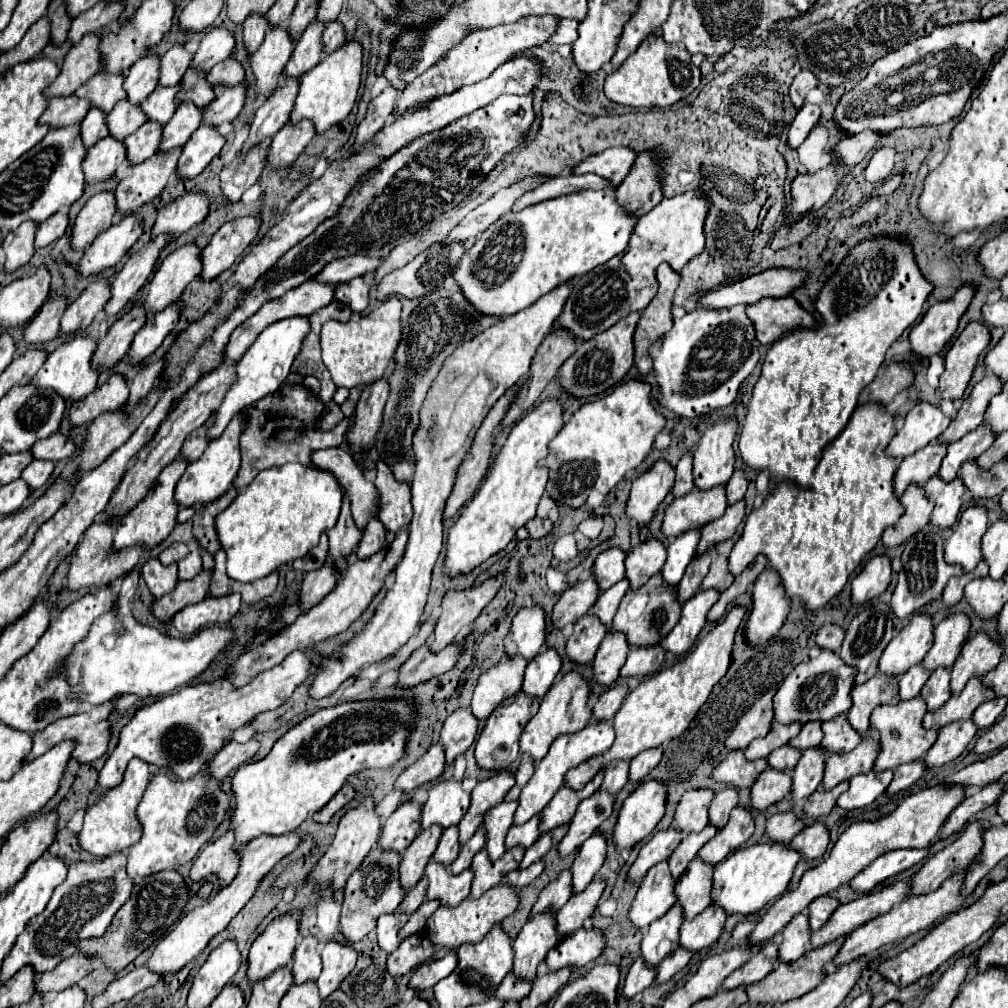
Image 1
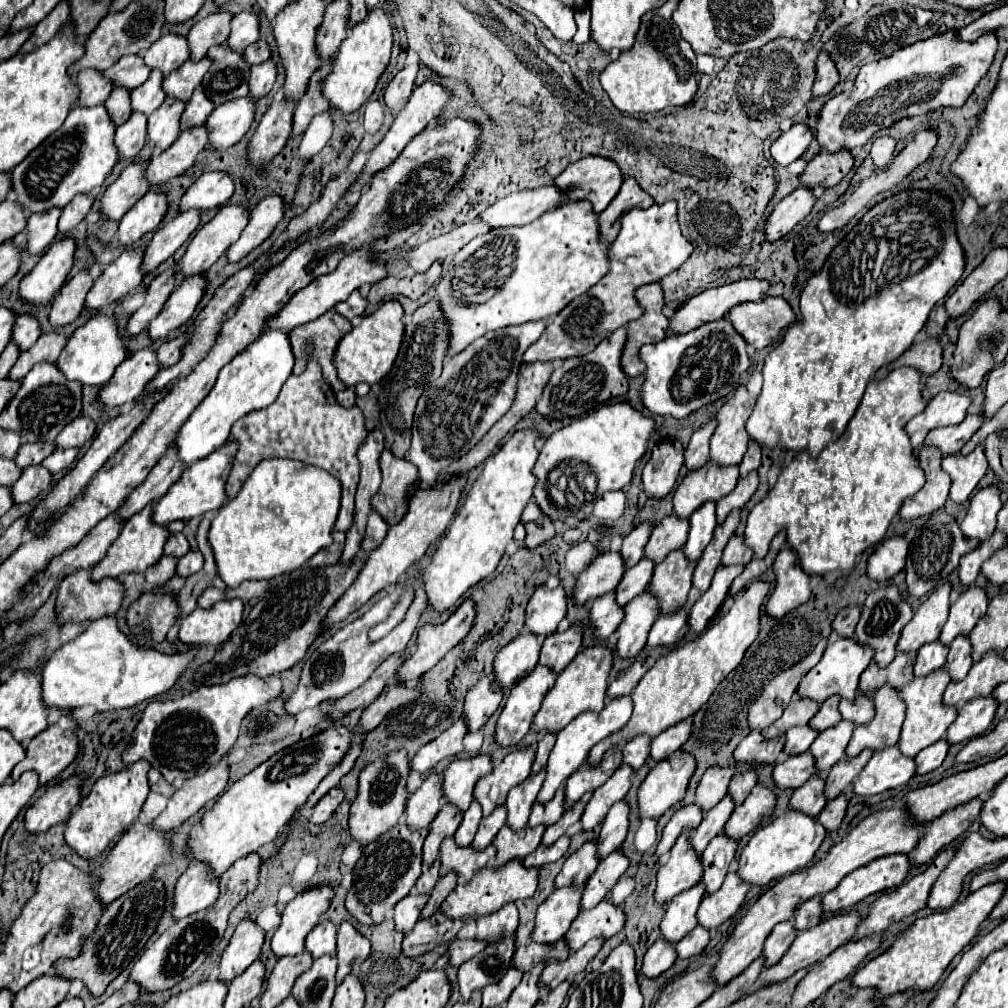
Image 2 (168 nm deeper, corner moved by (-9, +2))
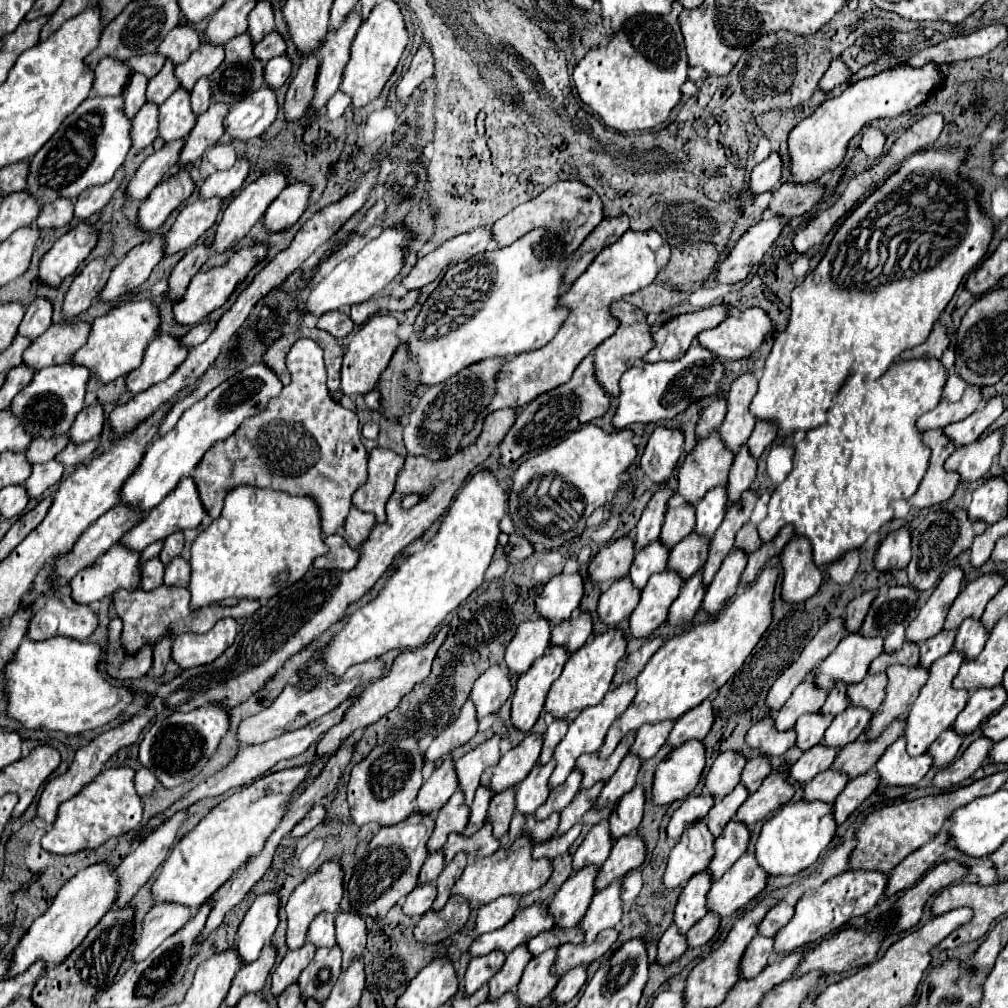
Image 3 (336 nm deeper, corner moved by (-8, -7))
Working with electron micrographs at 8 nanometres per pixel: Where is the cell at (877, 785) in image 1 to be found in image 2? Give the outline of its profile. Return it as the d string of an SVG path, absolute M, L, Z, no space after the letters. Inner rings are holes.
M899 745L875 751L869 763L853 781L855 795L877 795L905 785L915 775L915 761L901 755Z

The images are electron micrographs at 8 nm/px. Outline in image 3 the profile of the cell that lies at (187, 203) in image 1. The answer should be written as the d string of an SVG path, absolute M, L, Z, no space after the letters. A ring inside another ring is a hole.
M238 158L230 170L214 172L212 176L208 176L204 180L204 184L200 188L200 198L228 200L242 188L246 176L248 176L248 162L244 158Z

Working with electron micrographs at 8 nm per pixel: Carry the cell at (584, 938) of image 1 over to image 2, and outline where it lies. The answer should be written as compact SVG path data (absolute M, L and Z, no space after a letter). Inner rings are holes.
M609 897L597 903L593 909L581 909L577 919L571 923L565 941L571 951L581 949L589 939L603 935L605 939L617 935L625 923L625 913L621 907L613 905Z

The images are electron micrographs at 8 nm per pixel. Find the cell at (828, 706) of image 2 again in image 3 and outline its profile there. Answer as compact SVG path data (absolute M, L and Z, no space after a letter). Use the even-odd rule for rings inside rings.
M836 684L830 694L826 704L820 708L820 714L830 714L830 716L838 716L838 712L844 712L848 708L848 698L846 698L846 688L844 684Z

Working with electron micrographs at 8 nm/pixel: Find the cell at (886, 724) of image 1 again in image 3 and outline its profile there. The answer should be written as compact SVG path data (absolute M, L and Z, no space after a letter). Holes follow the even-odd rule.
M952 650L948 656L936 660L936 662L932 664L932 668L928 670L928 680L926 680L926 684L922 686L920 696L916 698L912 710L910 710L908 718L906 718L906 726L904 726L906 750L908 750L910 756L922 756L922 754L928 750L928 746L930 746L944 730L948 730L948 728L954 724L956 716L964 710L966 700L968 700L968 692L964 692L964 690L954 690L954 688L952 688L952 680L954 680L954 676L956 676L956 672L958 672L958 668L960 668L962 662L964 662L962 654L956 652L956 650Z

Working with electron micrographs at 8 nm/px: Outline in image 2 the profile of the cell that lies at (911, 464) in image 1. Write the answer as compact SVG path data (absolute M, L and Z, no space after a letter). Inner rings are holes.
M979 411L979 413L967 415L967 417L963 419L963 423L959 423L959 425L937 427L937 429L933 429L933 431L927 435L925 445L941 447L943 455L959 453L961 447L967 443L967 439L983 425L983 421L985 421L985 415Z

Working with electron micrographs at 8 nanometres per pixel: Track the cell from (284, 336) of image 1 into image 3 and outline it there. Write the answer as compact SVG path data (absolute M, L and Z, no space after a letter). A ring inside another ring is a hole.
M264 362L242 368L236 376L232 376L232 380L226 380L224 384L214 388L204 400L188 408L166 436L152 440L140 466L122 486L124 500L144 512L158 506L182 478L194 472L196 464L200 464L212 444L232 436L232 432L236 432L236 428L240 428L244 420L256 416L256 412L262 412L268 406L268 400L276 398L282 388L284 386L280 384L276 372L272 372L272 368L268 368Z

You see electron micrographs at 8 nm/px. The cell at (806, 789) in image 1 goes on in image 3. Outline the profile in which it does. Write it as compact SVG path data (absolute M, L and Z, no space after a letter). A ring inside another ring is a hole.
M846 708L838 714L824 734L824 746L842 750L846 744L852 744L860 738L860 734L868 728L872 714L864 708Z

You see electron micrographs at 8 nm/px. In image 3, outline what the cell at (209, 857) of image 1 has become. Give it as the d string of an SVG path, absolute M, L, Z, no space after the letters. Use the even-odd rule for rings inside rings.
M156 904L144 918L142 922L142 932L140 938L136 942L136 948L132 952L134 962L144 960L148 954L152 954L152 950L156 950L168 936L172 936L176 930L180 930L188 920L192 918L192 908L184 908L184 904Z

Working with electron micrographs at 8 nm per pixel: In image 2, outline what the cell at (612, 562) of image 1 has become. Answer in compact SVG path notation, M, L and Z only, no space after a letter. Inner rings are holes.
M643 521L623 539L621 555L625 559L625 567L633 567L633 563L637 563L643 557L643 549L645 549L645 543L649 541L651 529L653 525L649 521Z

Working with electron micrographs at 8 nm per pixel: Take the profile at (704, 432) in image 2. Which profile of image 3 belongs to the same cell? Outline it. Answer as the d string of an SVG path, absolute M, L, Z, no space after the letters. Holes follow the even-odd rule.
M726 400L712 402L700 416L700 422L696 426L696 440L700 442L702 438L708 438L716 428L720 428L724 416L726 416Z

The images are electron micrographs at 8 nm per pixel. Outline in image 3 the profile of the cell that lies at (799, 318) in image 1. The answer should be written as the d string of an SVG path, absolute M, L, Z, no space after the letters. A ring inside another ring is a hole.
M748 308L740 316L730 314L722 324L698 336L698 342L724 360L742 360L754 354L774 330L772 318L760 308Z

